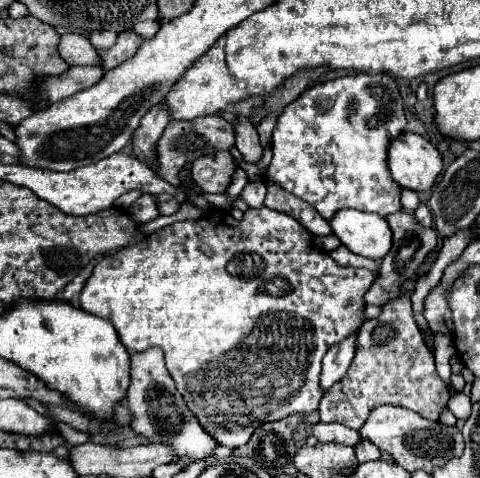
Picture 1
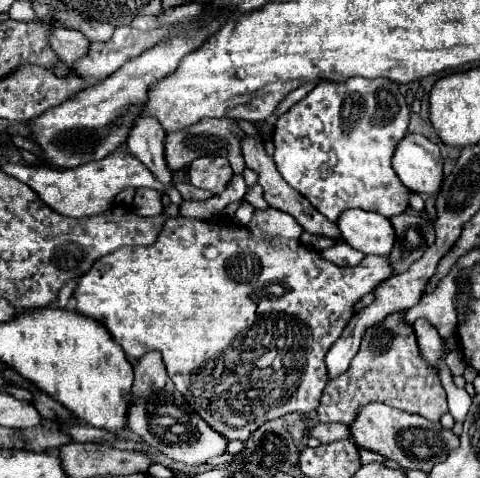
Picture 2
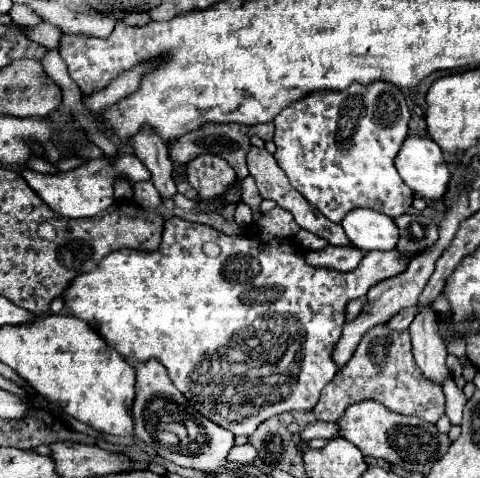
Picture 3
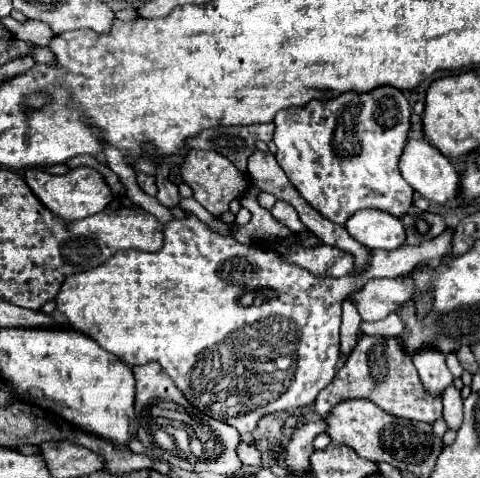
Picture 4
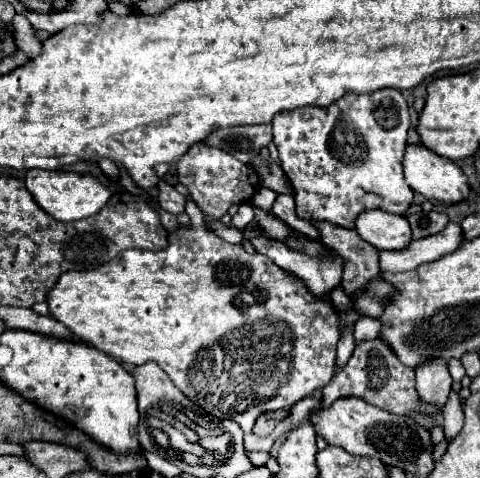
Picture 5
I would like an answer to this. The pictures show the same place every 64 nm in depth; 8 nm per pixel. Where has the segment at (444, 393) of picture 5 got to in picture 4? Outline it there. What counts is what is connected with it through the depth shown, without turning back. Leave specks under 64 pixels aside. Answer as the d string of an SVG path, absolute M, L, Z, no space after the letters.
M418 352L414 356L414 366L428 394L440 396L454 380L446 366L446 356L440 356L440 352Z

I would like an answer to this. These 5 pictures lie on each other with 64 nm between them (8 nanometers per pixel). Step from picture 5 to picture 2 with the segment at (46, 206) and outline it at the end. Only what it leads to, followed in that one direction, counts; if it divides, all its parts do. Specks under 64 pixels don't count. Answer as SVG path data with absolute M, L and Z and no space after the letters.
M116 150L102 160L88 162L70 170L50 170L44 166L22 166L22 164L6 164L2 166L2 170L28 184L52 210L72 218L94 216L108 210L114 204L116 194L128 186L132 188L148 186L148 188L156 188L158 192L164 192L164 188L156 184L152 172L148 172L148 168L144 168L144 164L136 160L136 156L122 150Z

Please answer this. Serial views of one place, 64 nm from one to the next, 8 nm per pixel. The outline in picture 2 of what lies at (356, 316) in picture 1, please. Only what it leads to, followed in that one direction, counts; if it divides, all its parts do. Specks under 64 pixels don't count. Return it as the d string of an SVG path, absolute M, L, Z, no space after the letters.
M276 208L256 210L252 222L246 226L234 224L234 222L222 222L222 220L216 224L216 222L204 222L204 220L194 220L194 218L168 218L164 224L164 230L158 236L158 242L152 248L120 248L108 256L102 256L84 276L80 276L78 286L74 290L74 298L78 302L76 312L90 316L96 322L100 322L104 328L108 328L114 342L120 344L126 356L132 360L138 360L150 350L158 350L162 354L170 380L180 390L180 394L188 400L192 410L198 412L208 424L212 424L212 428L216 428L218 432L224 432L228 440L248 440L250 434L268 420L280 418L290 412L308 414L318 408L320 396L322 396L320 390L324 390L328 382L324 356L330 350L330 346L342 336L350 316L354 316L354 310L352 310L354 302L358 302L364 294L372 292L376 284L380 284L382 280L394 274L388 256L374 256L374 254L368 254L354 268L334 266L328 260L322 260L316 250L302 246L300 242L302 232L304 230L300 228L300 224L296 224L296 220L290 214L280 212Z

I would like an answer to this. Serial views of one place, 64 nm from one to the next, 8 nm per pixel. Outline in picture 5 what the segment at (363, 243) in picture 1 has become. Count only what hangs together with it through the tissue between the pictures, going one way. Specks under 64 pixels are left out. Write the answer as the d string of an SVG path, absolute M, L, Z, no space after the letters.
M384 210L362 212L356 220L356 230L378 250L400 250L412 242L412 228L408 220Z

